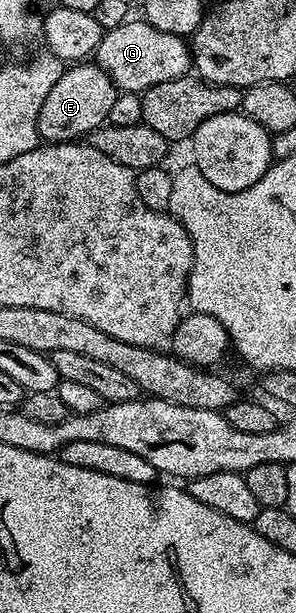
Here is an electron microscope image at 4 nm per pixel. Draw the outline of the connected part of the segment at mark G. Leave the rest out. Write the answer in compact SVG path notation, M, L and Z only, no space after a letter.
M130 19L124 25L107 29L102 32L101 42L95 54L96 64L109 72L109 77L118 90L123 93L142 94L146 89L155 87L159 83L167 83L171 79L186 76L191 69L191 45L186 38L169 35L151 27L143 19Z

